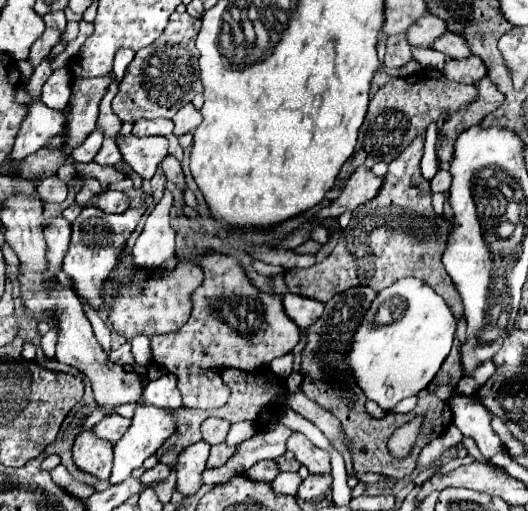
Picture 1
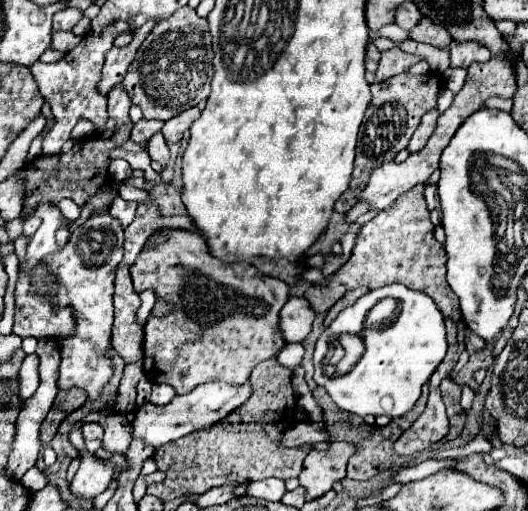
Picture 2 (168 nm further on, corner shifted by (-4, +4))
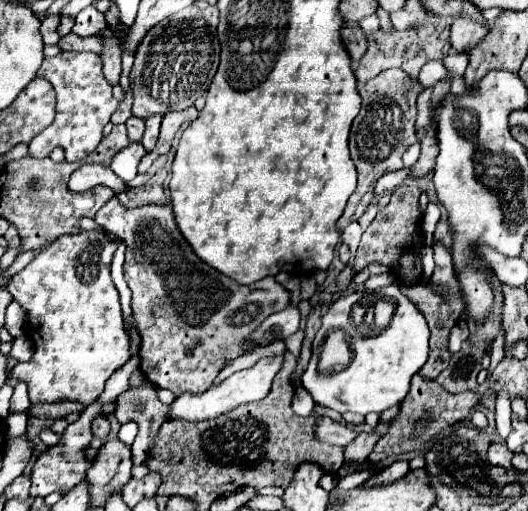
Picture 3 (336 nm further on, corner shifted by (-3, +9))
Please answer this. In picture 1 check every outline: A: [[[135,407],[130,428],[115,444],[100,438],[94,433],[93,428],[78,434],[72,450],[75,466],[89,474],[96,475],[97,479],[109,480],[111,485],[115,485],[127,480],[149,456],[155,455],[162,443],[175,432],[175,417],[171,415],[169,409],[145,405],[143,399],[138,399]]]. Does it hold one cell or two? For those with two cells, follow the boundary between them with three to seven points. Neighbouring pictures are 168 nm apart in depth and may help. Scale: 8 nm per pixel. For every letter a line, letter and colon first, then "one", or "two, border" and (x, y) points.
A: two, border (114, 444), (112, 462), (109, 479)

